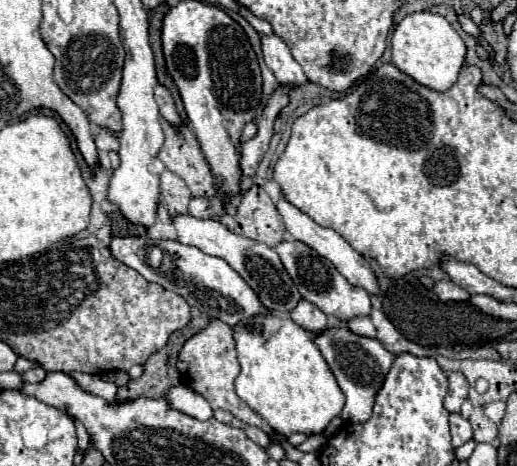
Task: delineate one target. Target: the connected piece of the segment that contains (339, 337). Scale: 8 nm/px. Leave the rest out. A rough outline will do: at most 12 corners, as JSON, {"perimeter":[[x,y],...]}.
{"perimeter":[[329,326],[311,340],[345,394],[341,418],[371,418],[395,360],[379,340]]}

